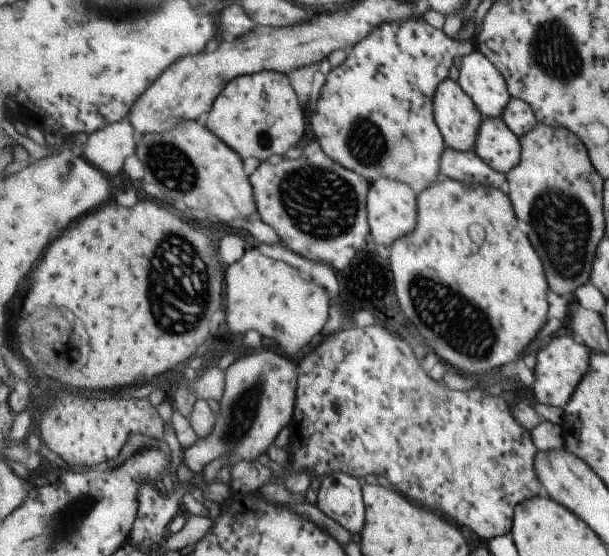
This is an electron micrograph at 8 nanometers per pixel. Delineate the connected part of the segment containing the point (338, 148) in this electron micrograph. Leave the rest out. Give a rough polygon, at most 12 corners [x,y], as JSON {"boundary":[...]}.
{"boundary":[[384,24],[311,116],[324,152],[419,195],[442,178],[434,95],[476,51]]}

